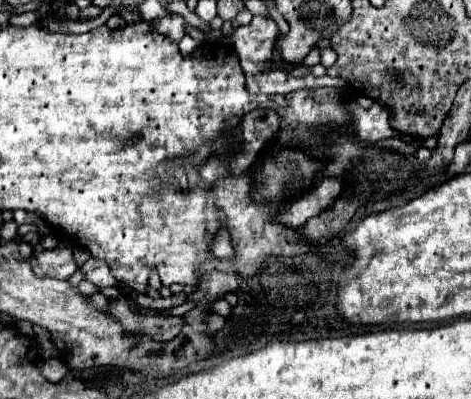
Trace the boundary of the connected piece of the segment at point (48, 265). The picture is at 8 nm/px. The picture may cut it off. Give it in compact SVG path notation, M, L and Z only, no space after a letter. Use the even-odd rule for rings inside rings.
M58 246L56 250L44 250L36 256L36 262L38 262L38 266L34 266L34 268L40 274L54 276L54 278L60 278L60 276L70 278L70 274L78 270L71 246Z

